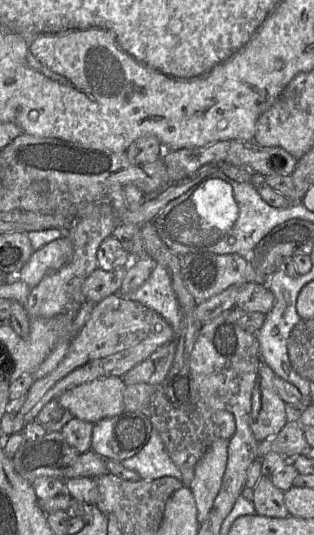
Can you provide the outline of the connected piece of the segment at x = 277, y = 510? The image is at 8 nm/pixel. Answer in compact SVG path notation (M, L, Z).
M261 476L254 487L253 504L256 513L275 518L287 517L289 511L284 494L273 484L270 476Z

